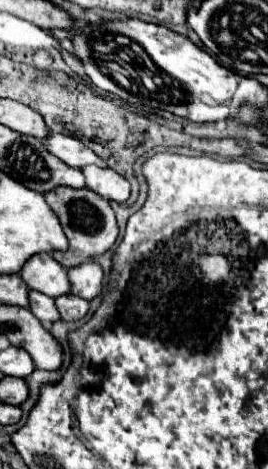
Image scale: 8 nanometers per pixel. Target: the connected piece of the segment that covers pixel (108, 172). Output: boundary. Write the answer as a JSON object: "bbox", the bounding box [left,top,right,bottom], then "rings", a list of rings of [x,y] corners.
{"bbox":[83,167,131,203],"rings":[[[87,167],[83,169],[85,175],[85,183],[91,191],[99,193],[101,197],[107,197],[109,201],[117,201],[117,203],[125,203],[131,195],[131,185],[129,181],[115,173],[113,169],[101,169],[101,167]]]}

